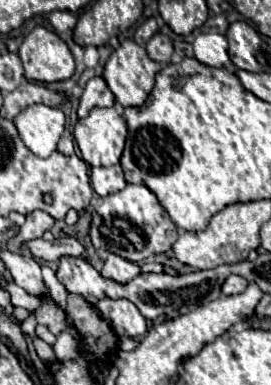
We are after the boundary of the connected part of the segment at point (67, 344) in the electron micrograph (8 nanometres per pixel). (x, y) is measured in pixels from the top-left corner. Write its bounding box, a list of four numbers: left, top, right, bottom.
[53,331,77,361]

